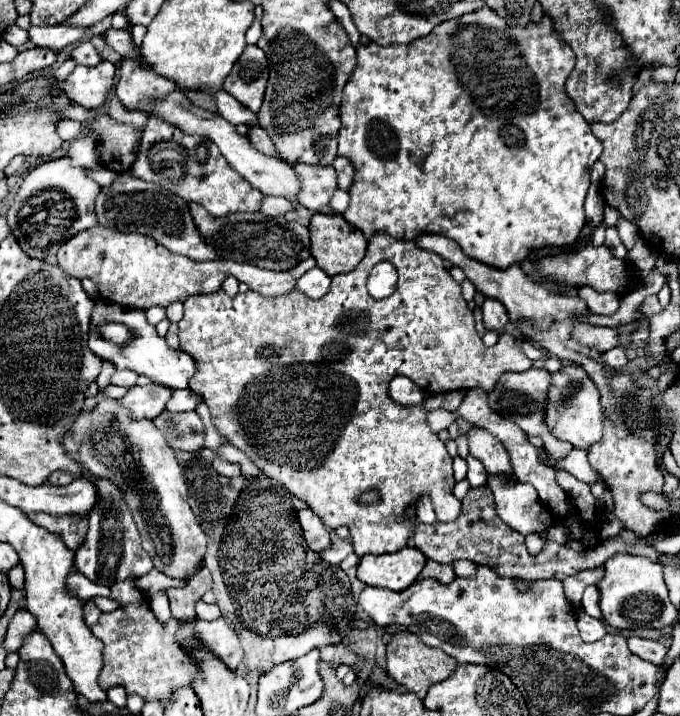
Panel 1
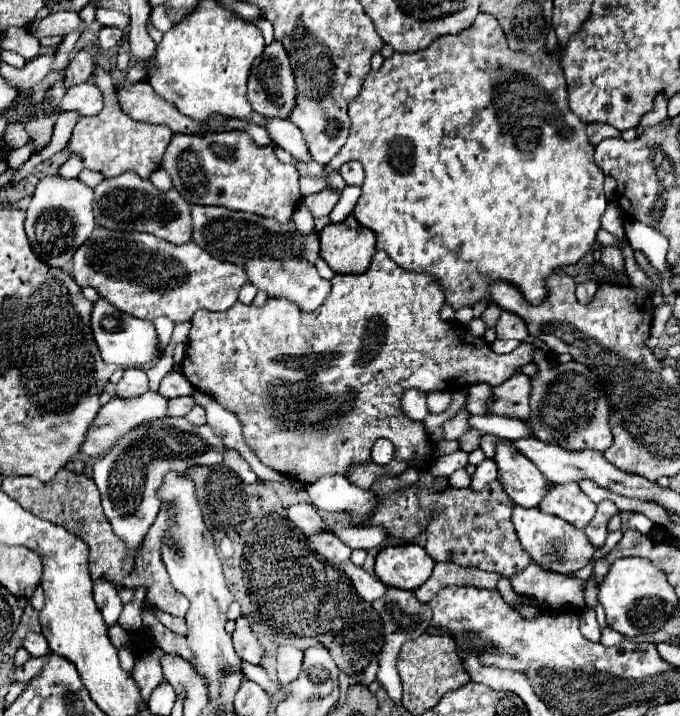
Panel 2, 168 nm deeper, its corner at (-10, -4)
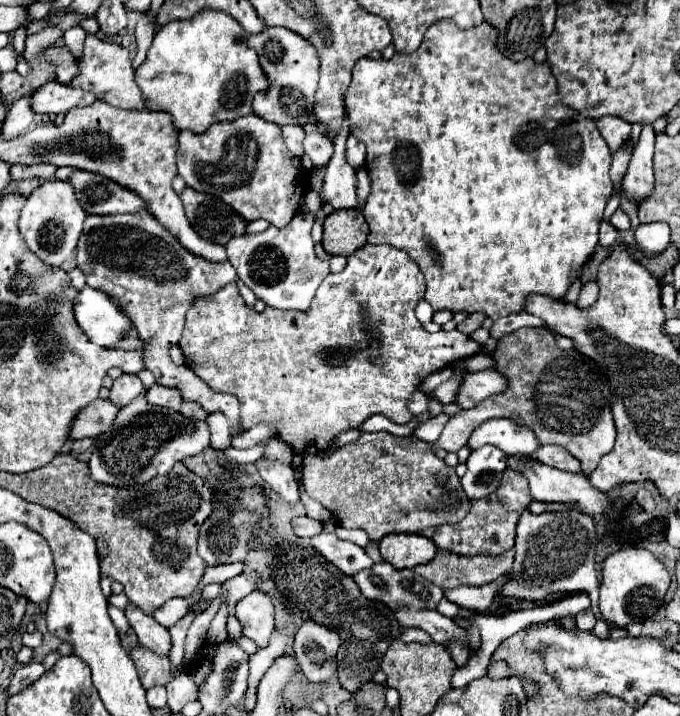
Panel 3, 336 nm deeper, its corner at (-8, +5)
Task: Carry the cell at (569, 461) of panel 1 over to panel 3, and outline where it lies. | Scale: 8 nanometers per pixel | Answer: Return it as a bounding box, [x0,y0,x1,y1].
[466,419,540,455]

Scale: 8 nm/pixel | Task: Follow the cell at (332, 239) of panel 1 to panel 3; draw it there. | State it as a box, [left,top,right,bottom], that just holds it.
[322,209,368,257]

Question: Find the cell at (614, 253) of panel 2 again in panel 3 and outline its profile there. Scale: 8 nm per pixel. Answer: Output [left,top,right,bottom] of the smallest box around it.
[600,221,616,247]

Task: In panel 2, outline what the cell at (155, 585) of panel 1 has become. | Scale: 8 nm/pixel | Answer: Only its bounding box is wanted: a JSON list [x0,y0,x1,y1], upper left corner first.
[118,598,142,632]

